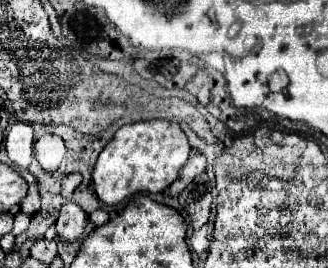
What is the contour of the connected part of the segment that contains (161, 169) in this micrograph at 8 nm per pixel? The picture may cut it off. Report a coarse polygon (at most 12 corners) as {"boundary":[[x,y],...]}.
{"boundary":[[174,121],[124,125],[98,155],[106,205],[160,193],[188,161]]}

